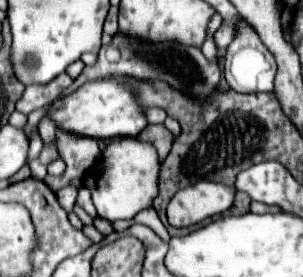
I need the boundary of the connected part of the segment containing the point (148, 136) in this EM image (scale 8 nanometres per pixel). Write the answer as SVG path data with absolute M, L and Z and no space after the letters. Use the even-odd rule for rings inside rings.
M149 124L145 128L143 134L137 136L137 140L143 140L143 142L149 142L157 148L157 156L159 156L159 162L167 156L167 152L171 150L171 144L173 144L173 134L163 126L163 124Z

